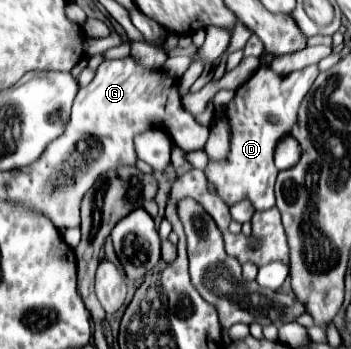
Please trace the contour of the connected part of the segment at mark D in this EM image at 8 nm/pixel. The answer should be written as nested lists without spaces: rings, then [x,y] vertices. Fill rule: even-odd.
[[[260,65],[256,73],[236,89],[234,99],[226,107],[226,121],[230,125],[228,155],[224,161],[208,161],[204,169],[206,179],[214,185],[216,193],[228,205],[234,205],[240,199],[248,197],[254,203],[256,211],[274,207],[274,181],[278,175],[278,169],[274,165],[274,149],[278,141],[290,135],[292,127],[298,123],[298,107],[316,77],[318,65],[308,65],[288,75],[278,75],[270,65]],[[270,115],[278,117],[278,123],[272,123],[268,119]]]

